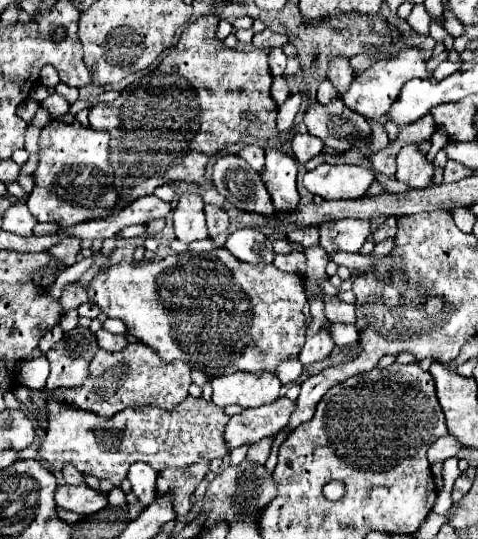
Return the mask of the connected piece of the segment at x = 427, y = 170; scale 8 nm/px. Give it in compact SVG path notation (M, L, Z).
M418 146L402 148L396 158L396 164L398 164L396 180L408 184L410 188L426 188L432 184L434 178L432 162L428 162L426 156L418 152Z

